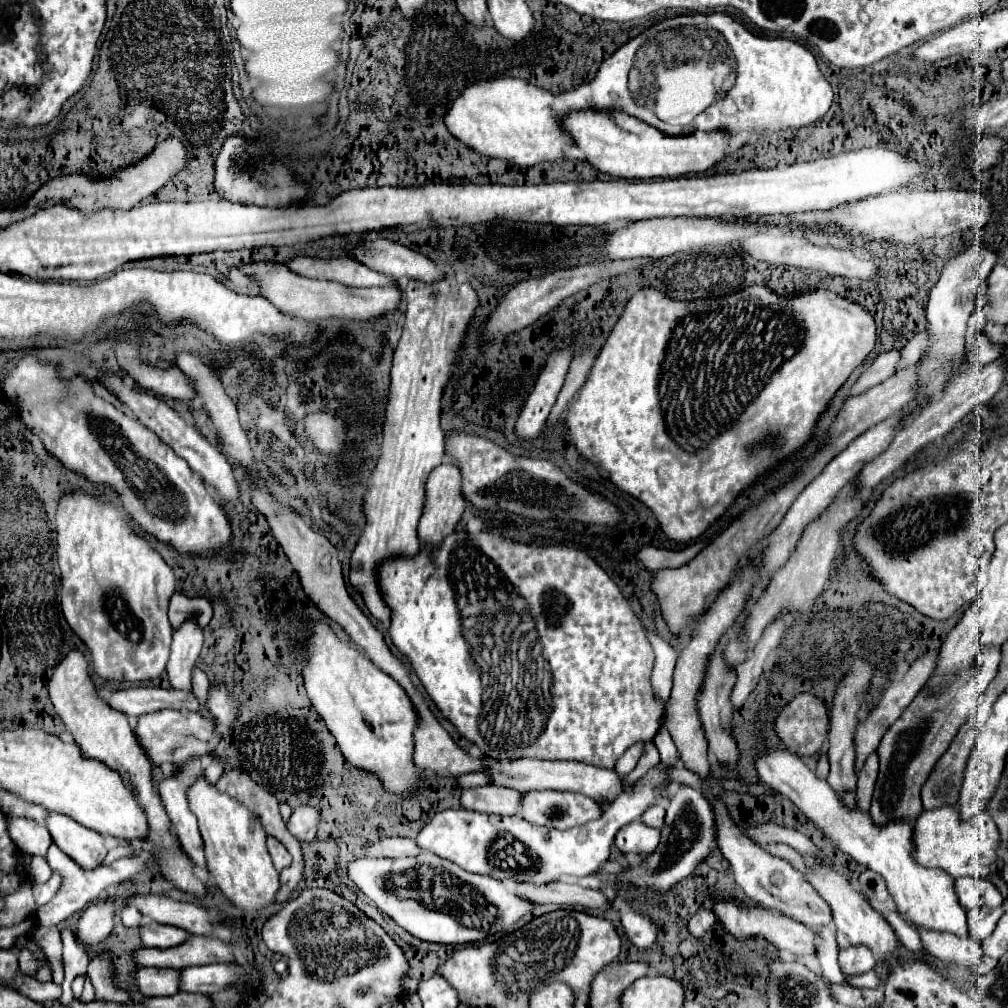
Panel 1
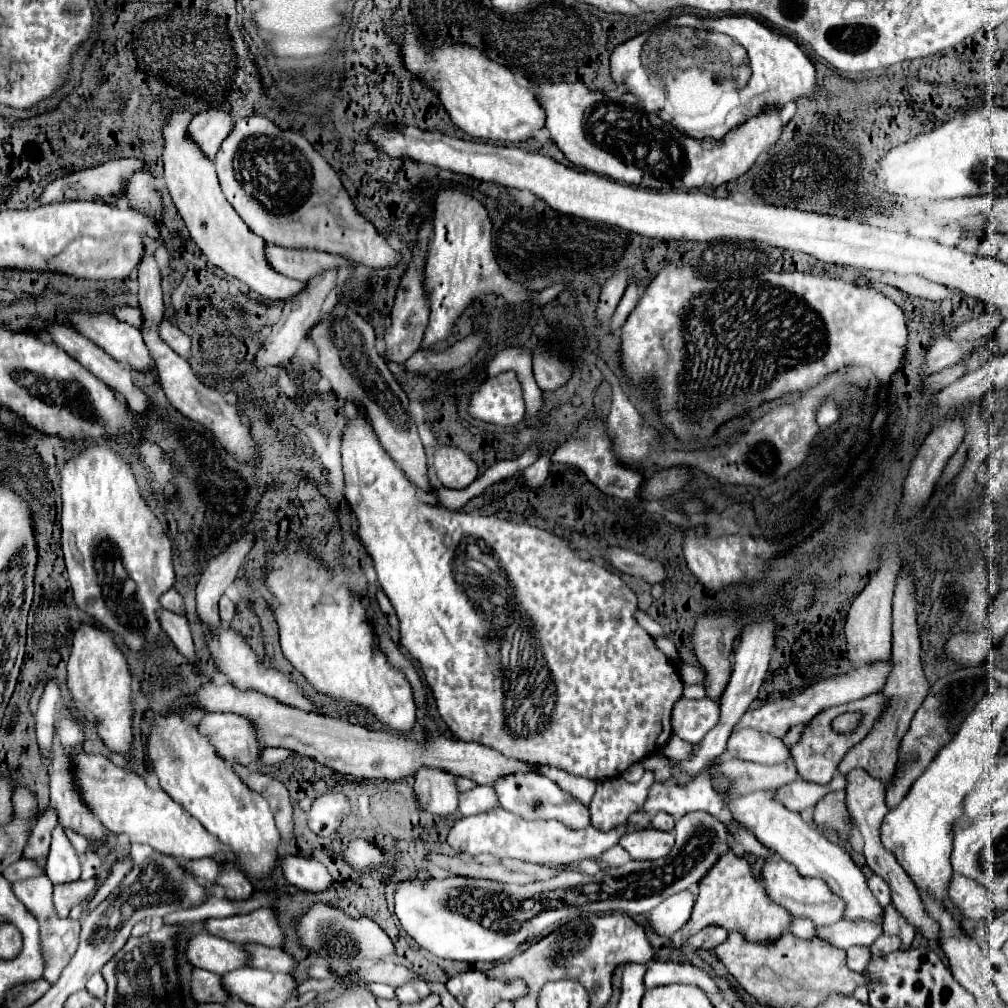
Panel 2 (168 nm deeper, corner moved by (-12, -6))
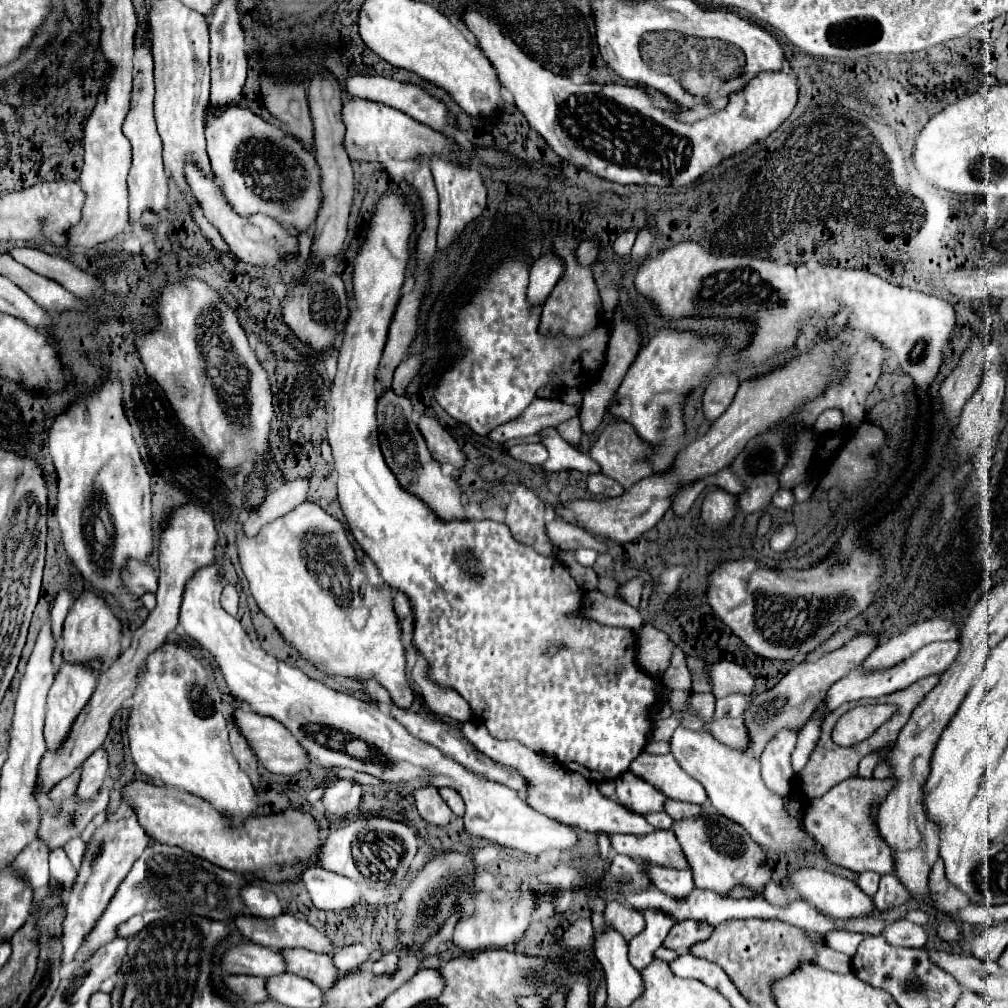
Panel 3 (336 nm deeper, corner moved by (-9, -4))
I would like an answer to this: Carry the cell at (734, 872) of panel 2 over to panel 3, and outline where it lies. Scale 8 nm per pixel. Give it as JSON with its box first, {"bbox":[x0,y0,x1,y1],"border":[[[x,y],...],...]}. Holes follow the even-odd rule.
{"bbox":[675,808,771,896],"border":[[[711,808],[699,818],[679,820],[675,834],[687,856],[695,886],[699,890],[711,890],[719,896],[729,896],[733,888],[743,886],[753,894],[759,894],[771,880],[771,868],[761,846],[753,844],[751,836],[739,824],[725,820],[725,816],[713,812]]]}

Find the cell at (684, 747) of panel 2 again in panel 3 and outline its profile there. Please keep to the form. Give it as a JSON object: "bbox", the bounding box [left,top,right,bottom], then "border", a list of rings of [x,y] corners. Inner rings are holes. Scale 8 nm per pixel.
{"bbox":[671,728,819,854],"border":[[[677,728],[671,736],[671,754],[689,776],[703,784],[711,806],[725,818],[743,826],[759,846],[779,854],[807,854],[819,848],[817,842],[803,830],[801,820],[789,814],[785,800],[765,786],[759,772],[759,760],[751,752],[733,752],[705,730],[691,732]]]}

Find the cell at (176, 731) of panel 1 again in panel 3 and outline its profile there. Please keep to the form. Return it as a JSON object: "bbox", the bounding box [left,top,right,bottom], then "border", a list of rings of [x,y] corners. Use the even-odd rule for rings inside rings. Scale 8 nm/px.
{"bbox":[233,710,307,774],"border":[[[235,710],[233,712],[233,722],[237,726],[237,730],[241,732],[241,736],[247,740],[249,748],[253,750],[257,762],[261,766],[265,766],[269,772],[273,774],[297,774],[301,772],[305,766],[307,766],[307,756],[305,756],[305,750],[297,744],[297,740],[291,736],[291,732],[287,728],[283,728],[277,720],[273,718],[265,718],[265,716],[259,716],[255,712],[245,712],[245,710]]]}

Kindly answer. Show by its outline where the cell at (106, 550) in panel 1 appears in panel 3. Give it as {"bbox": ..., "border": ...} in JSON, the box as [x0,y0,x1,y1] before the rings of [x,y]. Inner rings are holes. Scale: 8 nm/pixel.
{"bbox":[49,378,153,614],"border":[[[111,378],[101,392],[77,402],[53,422],[49,430],[49,450],[59,478],[57,494],[57,522],[63,534],[63,546],[79,576],[99,594],[113,596],[119,606],[137,614],[141,600],[129,592],[123,582],[123,572],[131,560],[147,562],[153,554],[153,516],[151,516],[151,478],[139,456],[129,422],[123,414],[121,384]]]}

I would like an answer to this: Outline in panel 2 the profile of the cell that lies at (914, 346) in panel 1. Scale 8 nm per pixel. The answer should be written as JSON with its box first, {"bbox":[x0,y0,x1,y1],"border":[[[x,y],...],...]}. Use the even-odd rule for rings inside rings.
{"bbox":[950,310,1004,340],"border":[[[990,310],[986,314],[982,314],[980,318],[974,318],[974,320],[968,320],[966,324],[958,326],[950,338],[952,340],[976,340],[976,338],[982,338],[990,332],[996,330],[996,326],[1000,324],[1000,320],[1004,320],[1004,316],[998,312],[998,310]]]}

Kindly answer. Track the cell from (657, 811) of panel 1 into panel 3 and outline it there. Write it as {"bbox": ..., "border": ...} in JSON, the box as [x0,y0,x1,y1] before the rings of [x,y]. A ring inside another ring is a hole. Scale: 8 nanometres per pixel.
{"bbox":[647,812,673,830],"border":[[[653,812],[647,816],[647,820],[653,828],[663,828],[663,830],[669,830],[673,824],[673,818],[667,812]]]}

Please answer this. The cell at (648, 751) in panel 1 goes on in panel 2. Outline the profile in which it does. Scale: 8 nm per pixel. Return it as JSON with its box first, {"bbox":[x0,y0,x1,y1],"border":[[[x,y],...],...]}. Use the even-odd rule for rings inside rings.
{"bbox":[590,772,652,830],"border":[[[645,772],[642,780],[636,784],[622,784],[622,778],[598,782],[594,800],[590,804],[592,826],[596,830],[612,830],[616,826],[622,826],[634,810],[642,808],[642,802],[646,800],[646,790],[652,782],[652,772]]]}

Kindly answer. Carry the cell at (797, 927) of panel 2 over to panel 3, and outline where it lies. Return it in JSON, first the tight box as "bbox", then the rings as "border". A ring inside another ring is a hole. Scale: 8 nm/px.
{"bbox":[763,880,789,906],"border":[[[773,880],[765,886],[765,892],[763,892],[763,898],[767,900],[767,902],[771,902],[771,904],[777,904],[777,906],[785,906],[787,902],[789,902],[789,892],[787,890],[783,890],[781,886],[777,886]]]}

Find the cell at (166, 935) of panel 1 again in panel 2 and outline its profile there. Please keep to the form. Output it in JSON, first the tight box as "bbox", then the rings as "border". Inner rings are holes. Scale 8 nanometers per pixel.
{"bbox":[186,934,250,976],"border":[[[210,934],[192,938],[186,954],[196,968],[204,968],[220,976],[246,968],[250,962],[250,954],[242,946]]]}

